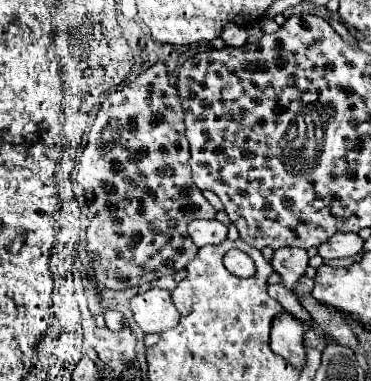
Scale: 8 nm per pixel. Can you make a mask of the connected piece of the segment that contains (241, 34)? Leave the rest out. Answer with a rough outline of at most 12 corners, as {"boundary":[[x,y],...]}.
{"boundary":[[227,22],[221,38],[229,46],[247,44],[247,30]]}

